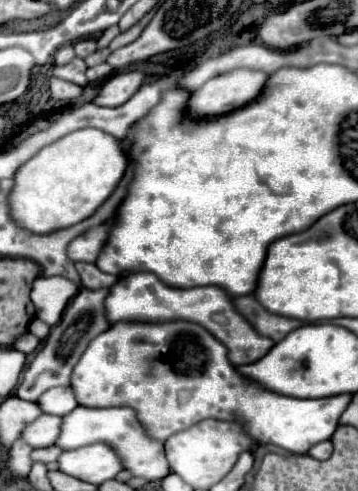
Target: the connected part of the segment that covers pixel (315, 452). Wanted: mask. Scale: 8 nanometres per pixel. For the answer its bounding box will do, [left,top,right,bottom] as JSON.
[307,441,333,459]

